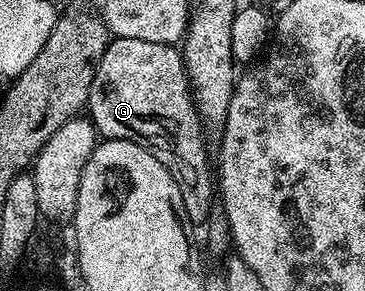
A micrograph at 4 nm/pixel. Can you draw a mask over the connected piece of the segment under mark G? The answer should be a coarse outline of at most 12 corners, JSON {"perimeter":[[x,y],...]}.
{"perimeter":[[113,37],[87,116],[158,154],[188,224],[215,177],[180,48]]}

